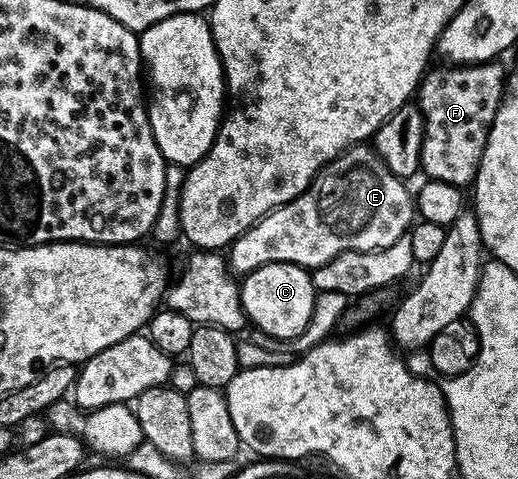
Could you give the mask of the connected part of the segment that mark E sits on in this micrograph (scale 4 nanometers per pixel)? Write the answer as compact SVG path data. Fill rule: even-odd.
M355 145L337 155L331 163L318 170L318 176L308 189L292 201L280 205L275 211L256 221L228 248L228 266L235 276L245 277L249 271L260 269L269 263L295 263L307 269L315 269L332 261L338 254L349 251L376 251L392 245L409 232L416 219L416 199L407 184L378 156L373 146Z

